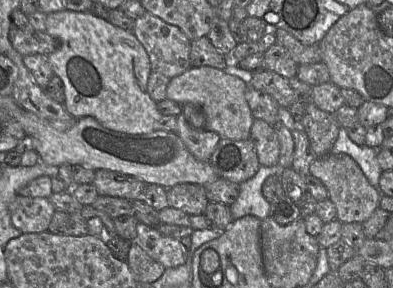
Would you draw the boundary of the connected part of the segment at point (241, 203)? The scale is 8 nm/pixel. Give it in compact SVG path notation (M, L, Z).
M279 164L276 166L260 166L257 173L247 181L240 184L240 193L236 201L229 206L233 220L237 220L246 215L252 215L259 220L269 216L270 203L262 193L262 185L265 179L271 175L281 174L282 169Z

